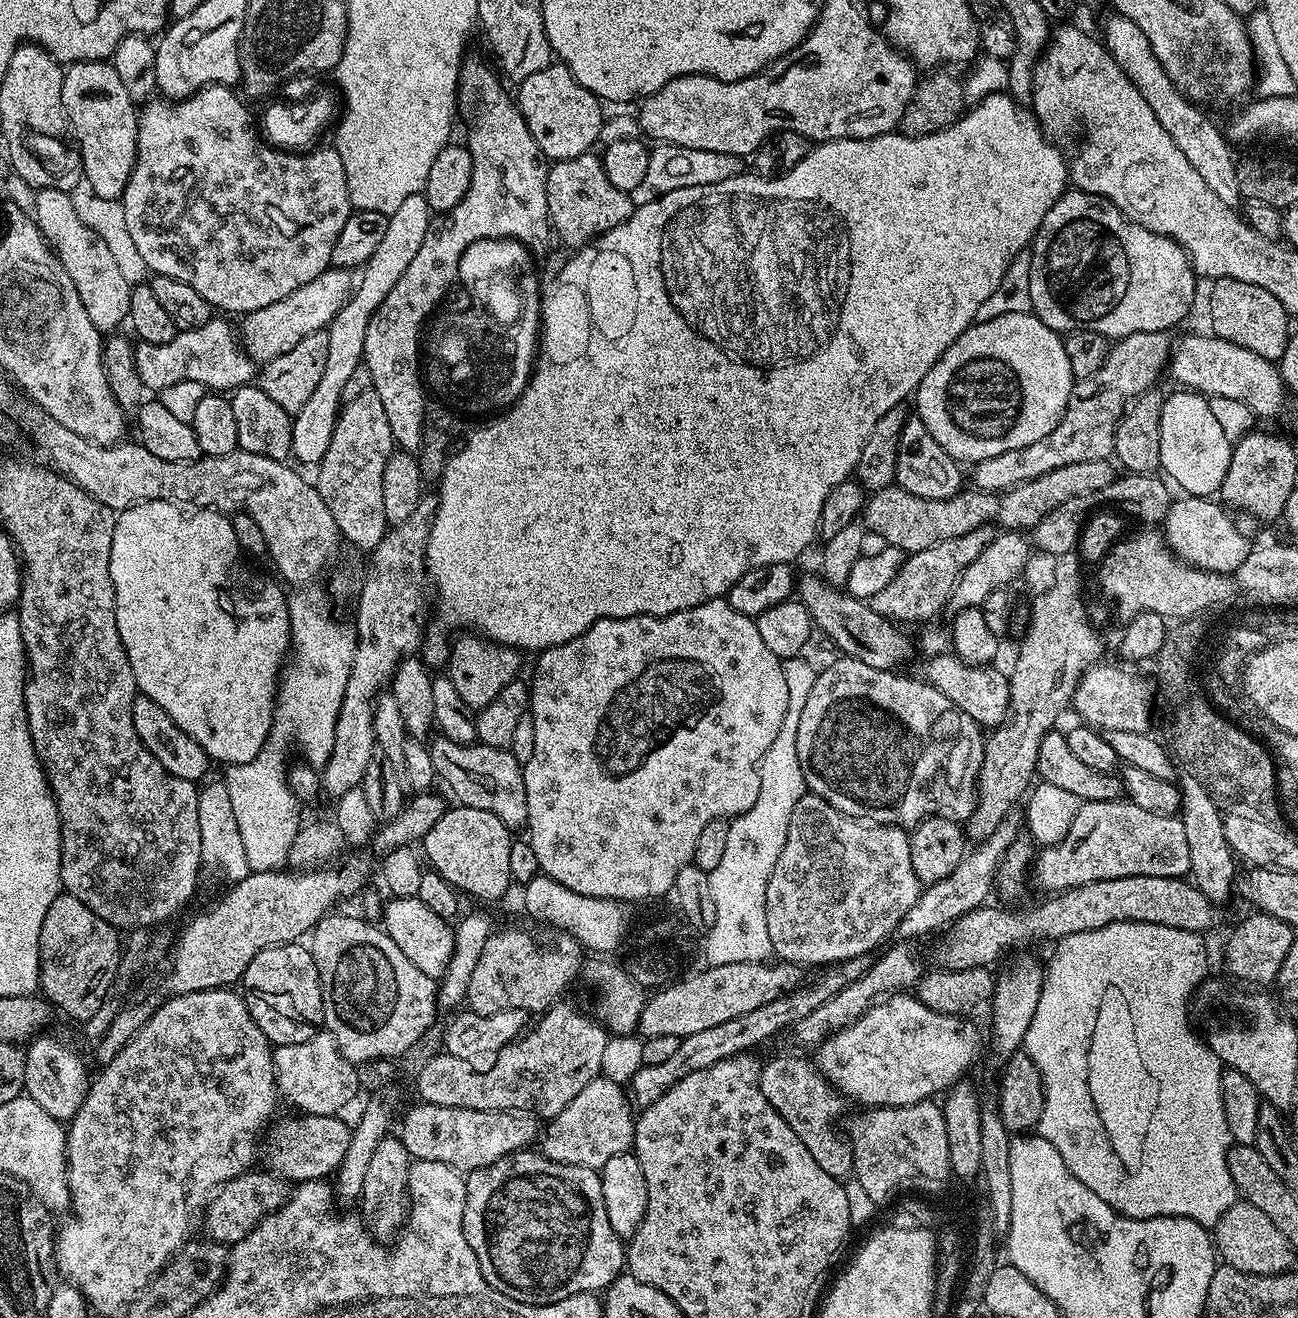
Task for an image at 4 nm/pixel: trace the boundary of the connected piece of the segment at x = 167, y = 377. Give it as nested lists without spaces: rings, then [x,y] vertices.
[[[213,318],[206,326],[189,332],[177,332],[176,336],[165,344],[137,343],[136,369],[138,378],[142,378],[145,389],[159,390],[174,386],[174,382],[189,380],[202,382],[206,390],[224,394],[229,390],[241,388],[243,384],[253,383],[258,368],[251,356],[244,351],[237,333],[224,320]]]

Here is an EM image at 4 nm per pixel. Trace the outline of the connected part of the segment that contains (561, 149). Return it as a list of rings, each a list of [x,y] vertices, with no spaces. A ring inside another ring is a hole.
[[[559,62],[547,64],[537,74],[532,74],[522,80],[518,88],[520,90],[518,94],[516,93],[517,105],[527,122],[528,129],[549,161],[555,162],[578,158],[582,153],[592,152],[595,149],[596,140],[598,144],[601,139],[606,119],[606,113],[600,109],[602,101],[599,96],[595,96],[593,92],[586,90],[586,86],[582,86],[577,82],[574,74],[566,65]]]

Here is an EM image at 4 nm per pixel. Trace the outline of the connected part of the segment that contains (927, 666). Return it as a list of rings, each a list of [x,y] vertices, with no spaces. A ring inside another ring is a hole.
[[[948,650],[941,653],[940,656],[925,659],[923,663],[922,679],[924,683],[932,684],[938,690],[942,690],[963,712],[970,714],[974,722],[980,724],[983,720],[997,720],[1001,725],[1004,724],[1010,715],[1012,706],[1010,698],[1012,684],[996,669],[998,667],[969,662]]]

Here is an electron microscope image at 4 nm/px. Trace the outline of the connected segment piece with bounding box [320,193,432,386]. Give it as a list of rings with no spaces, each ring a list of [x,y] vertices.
[[[423,193],[410,195],[389,215],[385,237],[381,245],[361,269],[362,278],[357,281],[352,295],[342,310],[333,318],[327,329],[330,338],[326,356],[326,367],[323,370],[321,383],[343,386],[356,368],[363,363],[366,330],[370,318],[378,306],[385,301],[389,292],[397,285],[398,279],[406,272],[406,268],[414,260],[414,255],[422,248],[425,238],[432,228],[432,211],[428,197]]]

